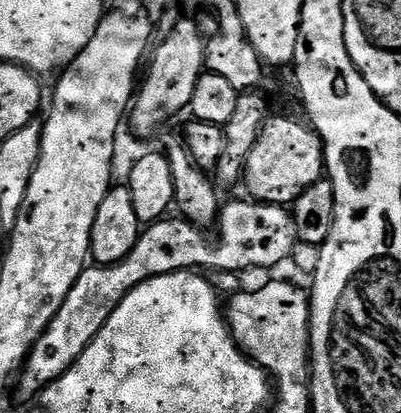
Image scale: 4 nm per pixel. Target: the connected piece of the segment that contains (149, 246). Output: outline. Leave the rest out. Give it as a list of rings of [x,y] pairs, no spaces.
[[[249,198],[241,199],[234,200],[227,208],[225,205],[221,209],[216,221],[218,237],[215,240],[206,236],[210,234],[197,228],[189,220],[163,218],[155,220],[139,235],[136,246],[132,246],[130,253],[120,262],[83,268],[80,278],[76,278],[76,286],[72,286],[68,298],[64,298],[64,306],[60,306],[56,318],[52,318],[52,322],[46,328],[46,333],[36,341],[34,349],[26,358],[26,363],[20,373],[23,394],[37,397],[46,385],[53,380],[59,380],[73,366],[76,358],[80,358],[80,354],[84,354],[84,350],[92,342],[92,338],[96,338],[96,334],[100,334],[104,322],[108,322],[108,318],[112,318],[116,306],[120,306],[120,302],[124,302],[126,295],[146,280],[183,270],[215,268],[218,272],[246,272],[249,268],[274,268],[277,264],[287,263],[291,259],[295,244],[298,243],[293,215],[280,204],[259,204]]]

